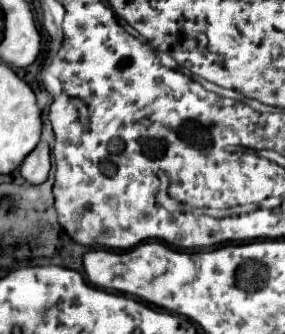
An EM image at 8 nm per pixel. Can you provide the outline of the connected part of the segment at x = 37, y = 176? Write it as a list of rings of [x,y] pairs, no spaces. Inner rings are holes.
[[[41,141],[33,155],[29,155],[23,165],[21,165],[21,177],[31,183],[31,185],[39,185],[43,181],[47,181],[49,177],[49,169],[51,169],[51,151],[49,151],[49,145],[45,141]]]

